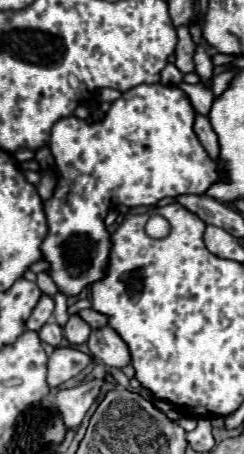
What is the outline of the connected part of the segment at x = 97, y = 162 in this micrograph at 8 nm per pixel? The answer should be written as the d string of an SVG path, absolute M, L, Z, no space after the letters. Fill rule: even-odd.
M141 84L131 88L127 92L122 93L121 97L111 104L111 107L107 113L105 113L103 120L99 122L89 122L89 120L83 120L83 118L77 118L77 116L67 116L63 120L59 120L53 130L51 130L51 140L49 140L49 148L51 148L51 154L55 158L55 166L57 166L57 186L53 190L53 196L49 200L43 202L43 208L45 208L45 216L47 216L47 224L49 224L49 232L41 244L41 254L43 254L43 260L47 260L51 266L47 270L47 274L53 278L57 290L61 294L65 294L67 298L71 296L79 296L83 288L99 282L105 278L107 274L107 266L109 266L109 254L111 254L111 234L105 226L105 216L109 214L111 206L155 206L159 200L163 198L175 198L175 196L181 196L181 194L205 194L217 180L219 180L219 172L217 172L217 164L207 156L205 148L201 146L195 130L193 130L193 124L195 124L195 110L187 98L187 94L177 88L177 86L165 86L165 84Z

